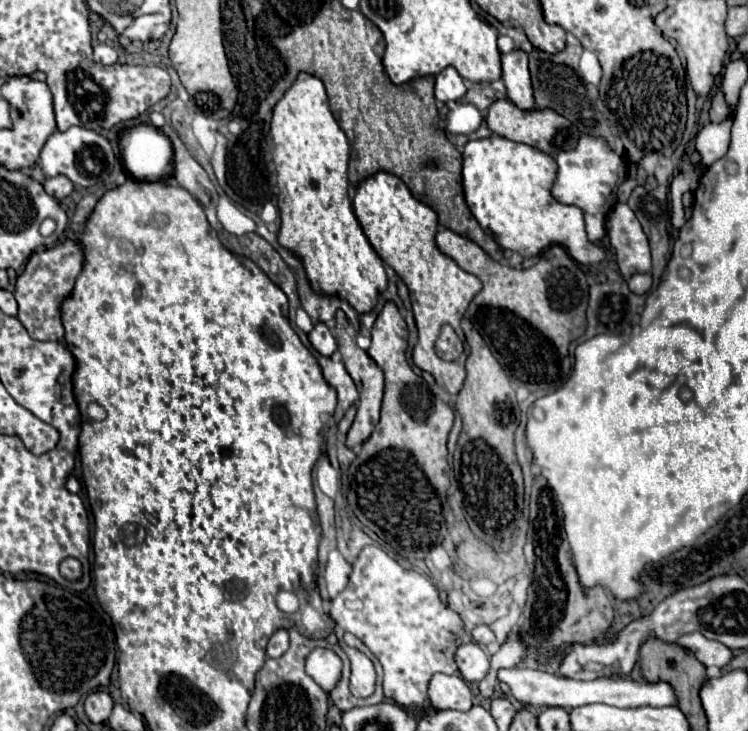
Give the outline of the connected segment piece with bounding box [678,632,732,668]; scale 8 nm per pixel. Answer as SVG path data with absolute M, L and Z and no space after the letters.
M692 632L692 634L684 634L678 640L680 646L692 650L696 654L696 658L704 664L704 666L726 666L732 660L732 650L726 648L724 644L716 642L716 640L708 640L704 638L700 632Z

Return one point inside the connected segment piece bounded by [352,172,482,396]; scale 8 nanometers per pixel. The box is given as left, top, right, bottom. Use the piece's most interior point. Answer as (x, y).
(401, 229)

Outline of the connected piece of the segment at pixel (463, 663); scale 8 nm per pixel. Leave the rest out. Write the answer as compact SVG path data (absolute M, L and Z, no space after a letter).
M466 642L458 646L456 664L466 682L480 682L490 668L488 654L474 642Z

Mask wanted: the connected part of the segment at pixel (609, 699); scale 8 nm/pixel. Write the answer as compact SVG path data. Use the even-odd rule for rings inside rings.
M500 668L498 680L506 682L512 690L512 696L528 706L544 708L544 706L562 706L562 708L576 708L584 704L610 704L618 708L640 708L640 706L676 706L676 692L668 682L646 682L646 680L630 680L630 678L612 678L604 676L592 682L578 682L572 678L558 678L542 670L524 670L524 668Z

